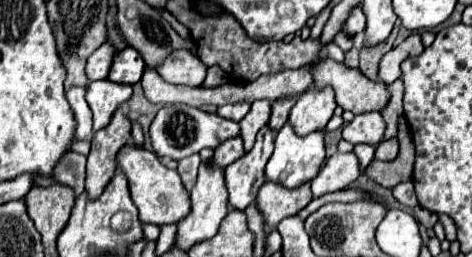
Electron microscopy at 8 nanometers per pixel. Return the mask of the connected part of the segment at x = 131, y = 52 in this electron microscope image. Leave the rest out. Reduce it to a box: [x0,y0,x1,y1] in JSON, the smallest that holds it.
[107,46,145,84]

